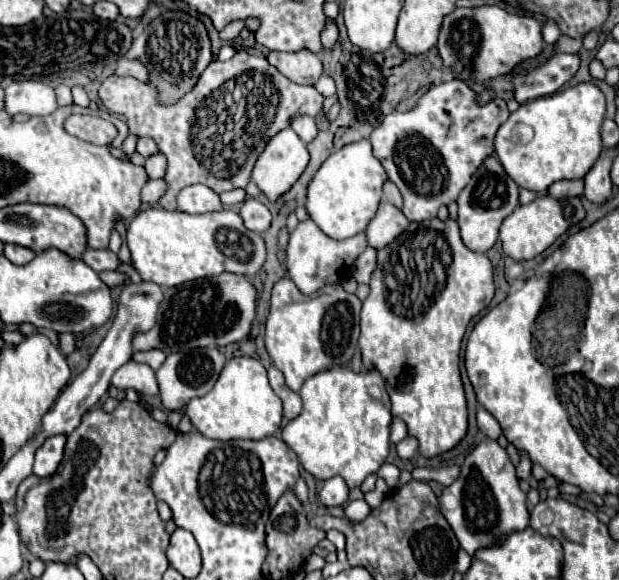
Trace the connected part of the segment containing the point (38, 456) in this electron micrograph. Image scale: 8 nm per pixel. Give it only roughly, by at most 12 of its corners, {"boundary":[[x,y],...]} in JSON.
{"boundary":[[65,435],[35,453],[33,475],[51,477],[63,457]]}

